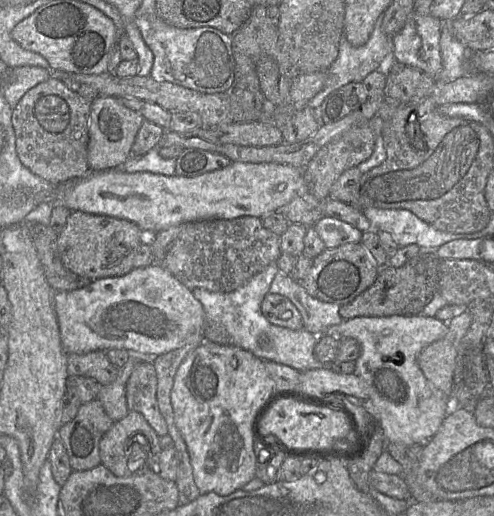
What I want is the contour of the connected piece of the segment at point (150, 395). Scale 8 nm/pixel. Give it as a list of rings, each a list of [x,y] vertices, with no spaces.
[[[138,362],[126,383],[129,411],[143,415],[159,437],[168,434],[167,423],[157,402],[157,374],[151,362]]]

